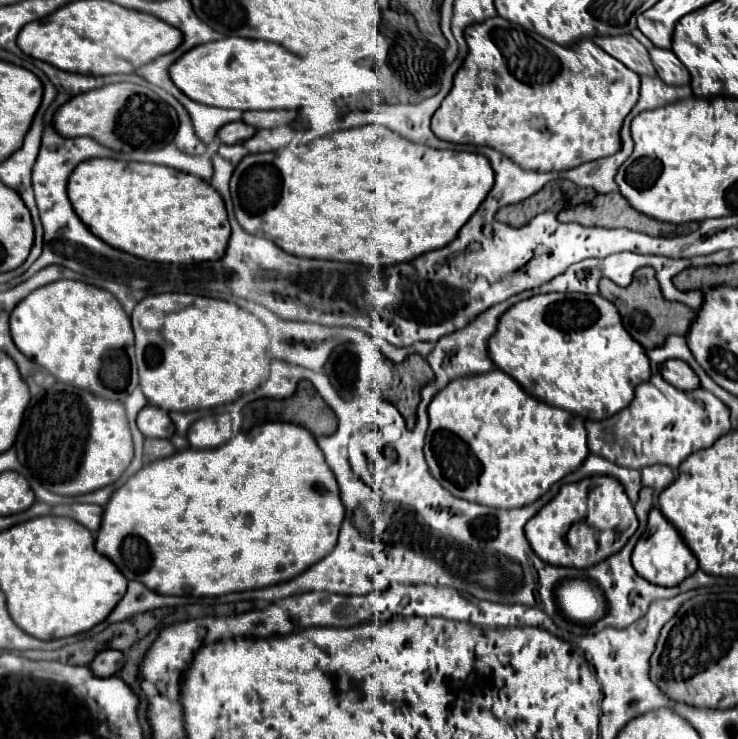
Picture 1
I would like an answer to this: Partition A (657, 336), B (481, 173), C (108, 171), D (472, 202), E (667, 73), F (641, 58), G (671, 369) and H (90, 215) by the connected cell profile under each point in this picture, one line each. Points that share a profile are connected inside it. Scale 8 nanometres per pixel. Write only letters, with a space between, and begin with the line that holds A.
A
B D
C H
E
F
G

